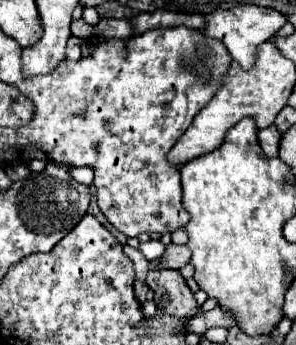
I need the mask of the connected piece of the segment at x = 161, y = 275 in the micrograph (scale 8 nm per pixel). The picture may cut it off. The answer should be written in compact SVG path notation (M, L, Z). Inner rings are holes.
M149 262L147 284L155 292L155 304L159 310L179 316L181 320L195 316L197 302L179 270L161 268L161 264Z

